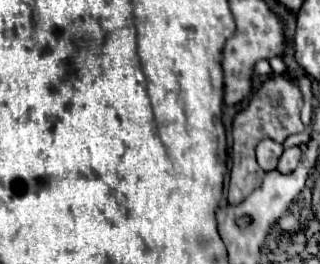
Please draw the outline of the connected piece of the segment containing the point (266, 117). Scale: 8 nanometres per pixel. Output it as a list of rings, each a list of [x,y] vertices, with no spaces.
[[[272,75],[266,79],[260,89],[252,95],[250,103],[234,117],[232,121],[232,171],[230,171],[230,185],[228,185],[228,203],[238,205],[242,203],[262,181],[262,171],[256,163],[254,147],[262,139],[272,139],[276,143],[284,143],[288,137],[298,135],[304,131],[304,125],[300,121],[300,109],[302,109],[302,93],[300,89],[290,83],[284,75]]]

